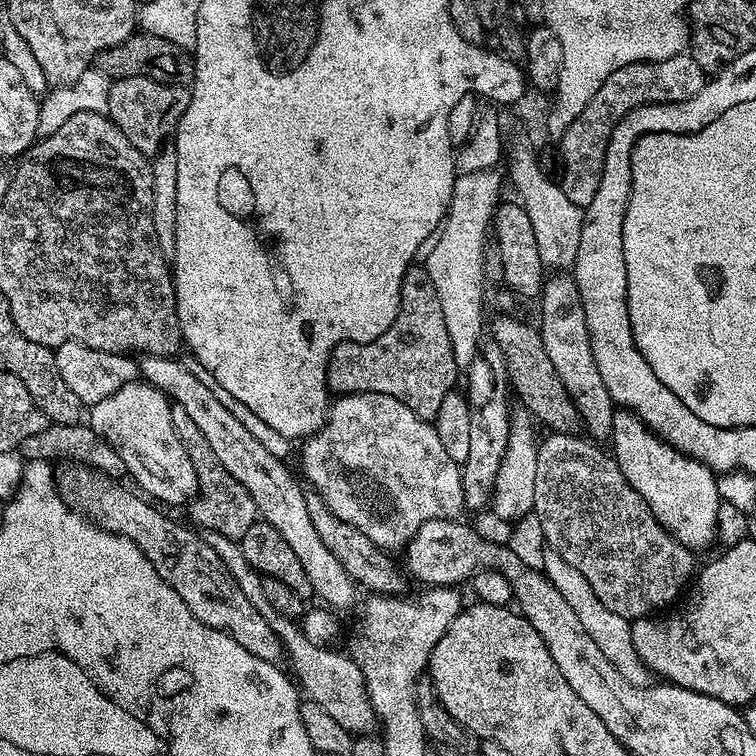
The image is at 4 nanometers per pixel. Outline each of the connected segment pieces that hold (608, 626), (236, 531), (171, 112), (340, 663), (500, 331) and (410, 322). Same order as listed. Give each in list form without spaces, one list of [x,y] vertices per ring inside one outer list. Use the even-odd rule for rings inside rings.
[[[551,550],[545,551],[545,553],[544,564],[542,563],[544,575],[550,582],[554,582],[554,586],[560,591],[562,598],[566,598],[567,604],[573,608],[574,614],[581,620],[586,634],[590,634],[590,638],[594,638],[598,650],[602,650],[602,654],[606,654],[606,658],[613,664],[614,670],[618,670],[618,674],[622,674],[622,678],[626,678],[626,682],[630,682],[630,686],[649,687],[653,683],[654,673],[644,665],[642,658],[638,658],[638,650],[634,650],[630,621],[614,614],[614,610],[606,610],[606,606],[598,598],[598,594],[594,594],[594,590],[590,590],[590,582],[586,582],[586,578],[582,578],[582,573],[574,570],[574,566],[570,566],[570,562],[566,562],[566,558],[562,558],[562,554]]]
[[[175,403],[171,410],[171,422],[174,424],[175,433],[178,434],[183,448],[190,455],[190,462],[194,463],[194,470],[198,476],[199,486],[197,497],[188,506],[191,518],[203,531],[222,534],[231,540],[239,542],[243,534],[250,530],[250,526],[256,523],[258,513],[254,506],[254,500],[250,497],[250,492],[246,490],[242,482],[236,478],[215,456],[214,450],[210,448],[205,435],[202,434],[198,426],[187,414],[186,408]]]
[[[145,76],[122,78],[112,81],[106,115],[118,130],[122,130],[122,134],[126,134],[126,138],[130,138],[130,146],[151,158],[169,143],[182,114],[186,114],[191,97],[191,91],[183,84],[163,84]]]
[[[275,614],[268,616],[271,626],[281,642],[281,649],[288,656],[287,667],[298,685],[299,691],[309,700],[313,700],[338,726],[353,734],[368,734],[377,727],[378,721],[372,704],[368,701],[368,691],[362,678],[362,670],[354,663],[351,655],[343,651],[336,652],[331,647],[314,646],[304,637],[303,632],[291,619]],[[294,624],[294,625],[292,625]],[[296,675],[296,676],[295,676]]]
[[[500,314],[496,321],[491,321],[490,332],[504,355],[503,367],[506,369],[506,379],[511,391],[520,399],[519,403],[528,412],[528,415],[540,420],[552,432],[570,432],[573,434],[581,431],[580,415],[576,403],[564,389],[562,378],[558,378],[558,370],[550,363],[546,355],[546,346],[542,346],[539,327],[535,323],[527,324],[519,320],[516,314]]]
[[[413,266],[408,269],[400,291],[400,309],[390,326],[377,340],[359,344],[346,340],[334,346],[328,359],[328,391],[340,396],[349,396],[355,392],[373,392],[374,394],[390,394],[390,398],[398,398],[398,402],[406,402],[418,418],[429,422],[435,421],[438,409],[442,406],[442,398],[457,387],[458,369],[454,350],[450,346],[450,334],[446,334],[446,318],[442,318],[442,305],[438,302],[438,294],[430,282],[428,273],[423,267]]]

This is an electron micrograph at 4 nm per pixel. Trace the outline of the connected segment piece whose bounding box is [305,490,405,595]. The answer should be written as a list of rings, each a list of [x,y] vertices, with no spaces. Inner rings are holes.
[[[307,491],[305,493],[306,507],[310,514],[310,519],[328,550],[334,554],[338,563],[349,574],[351,579],[359,586],[368,589],[369,593],[375,595],[401,595],[404,591],[404,579],[401,569],[394,566],[388,560],[389,556],[383,549],[377,547],[366,534],[350,526],[349,523],[342,522],[337,515],[334,515],[326,506],[325,502],[317,492]]]

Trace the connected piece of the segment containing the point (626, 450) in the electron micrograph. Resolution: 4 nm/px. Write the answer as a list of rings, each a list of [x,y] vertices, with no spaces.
[[[614,411],[610,437],[610,455],[622,470],[626,482],[650,506],[654,518],[680,544],[693,550],[704,548],[716,540],[716,523],[721,498],[716,485],[717,473],[702,462],[690,458],[650,431],[634,412]]]

